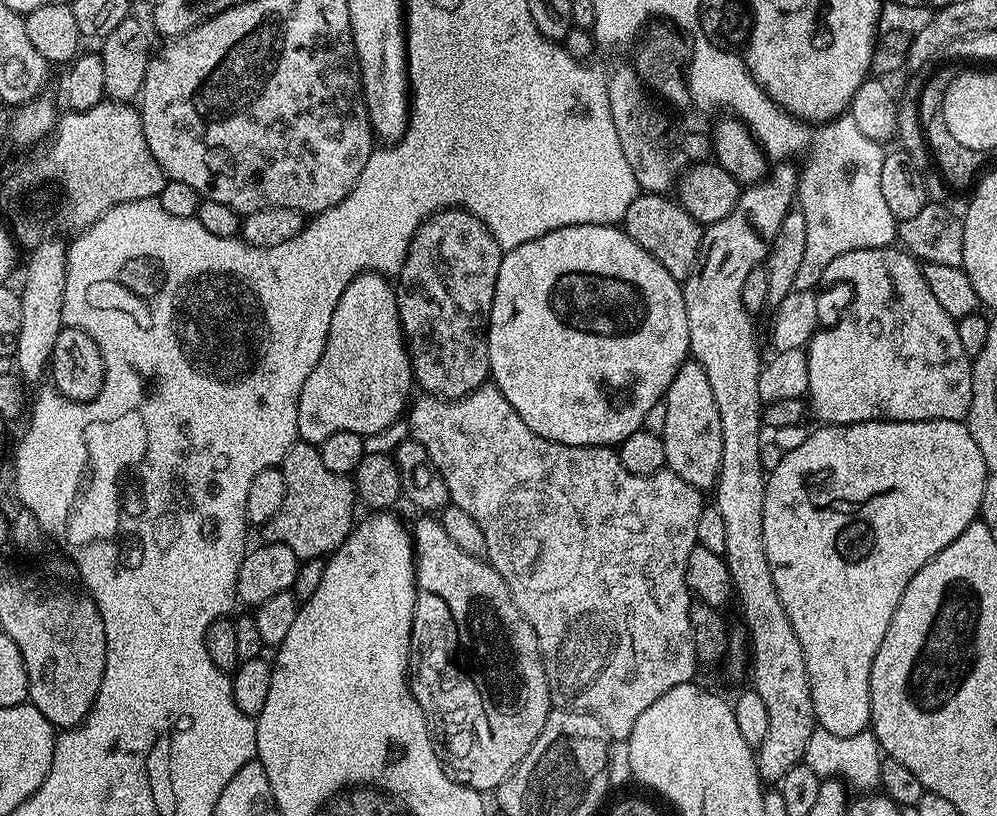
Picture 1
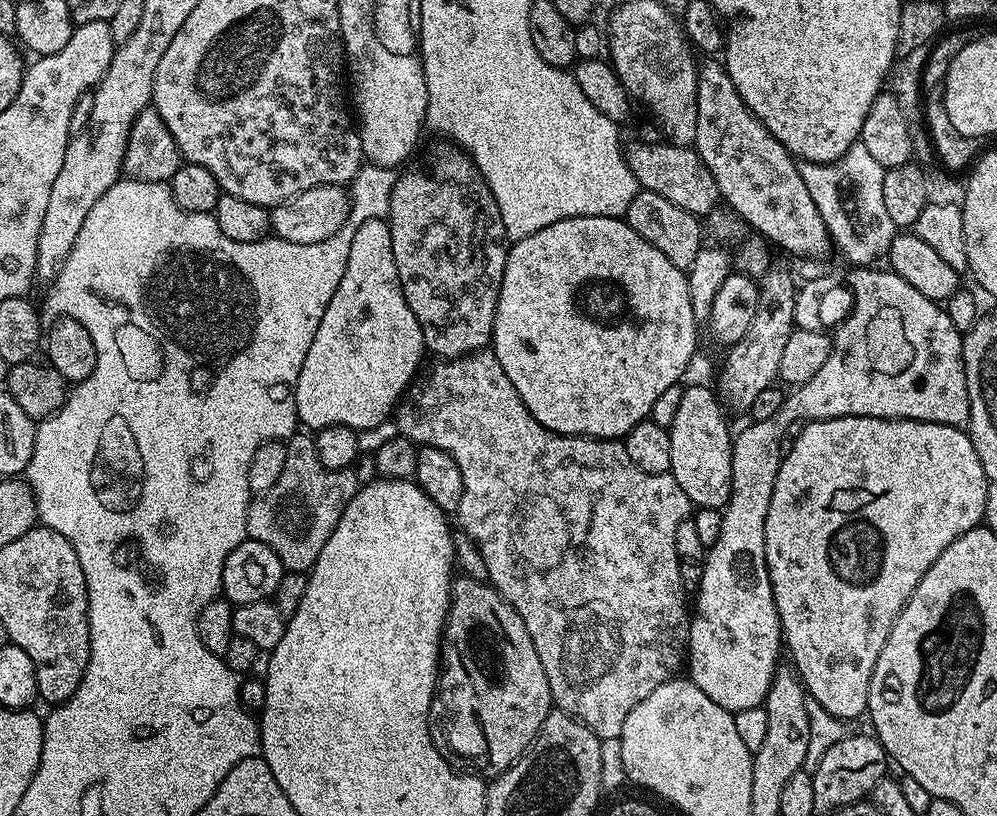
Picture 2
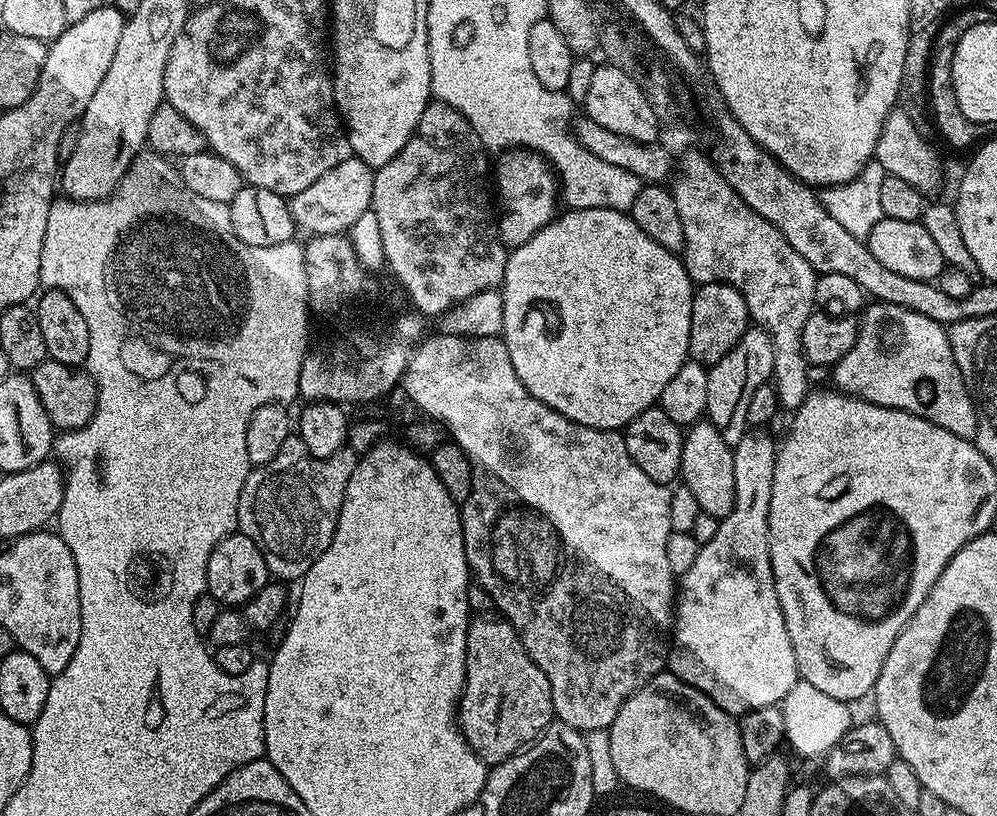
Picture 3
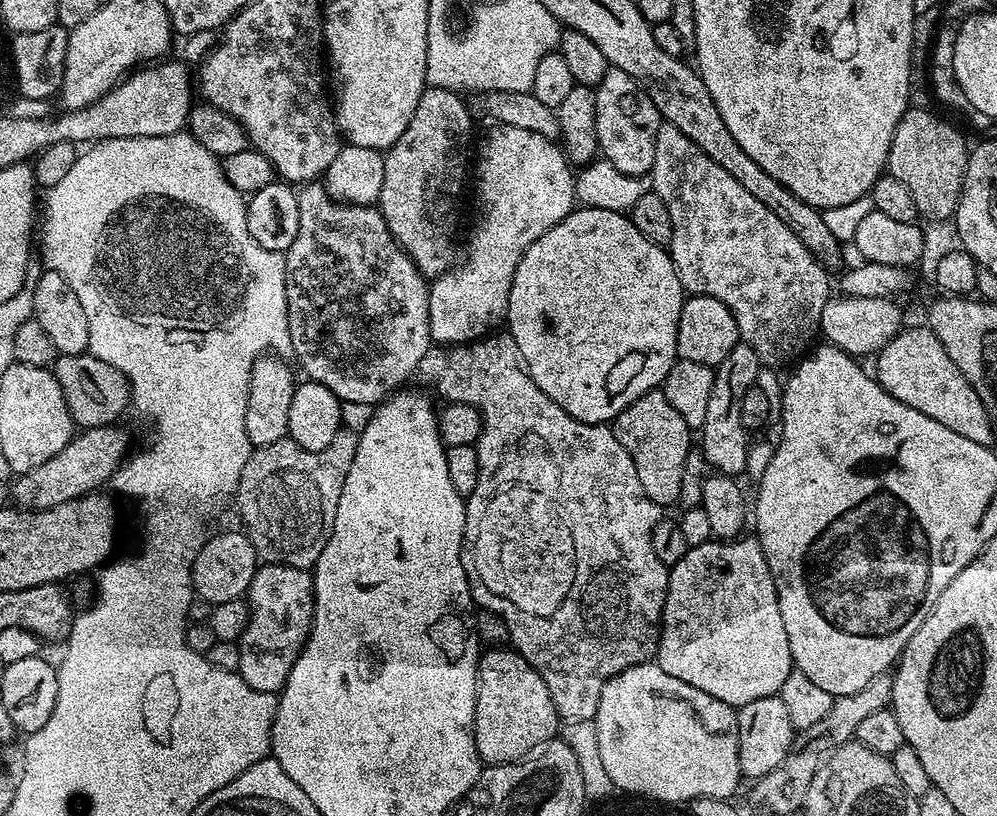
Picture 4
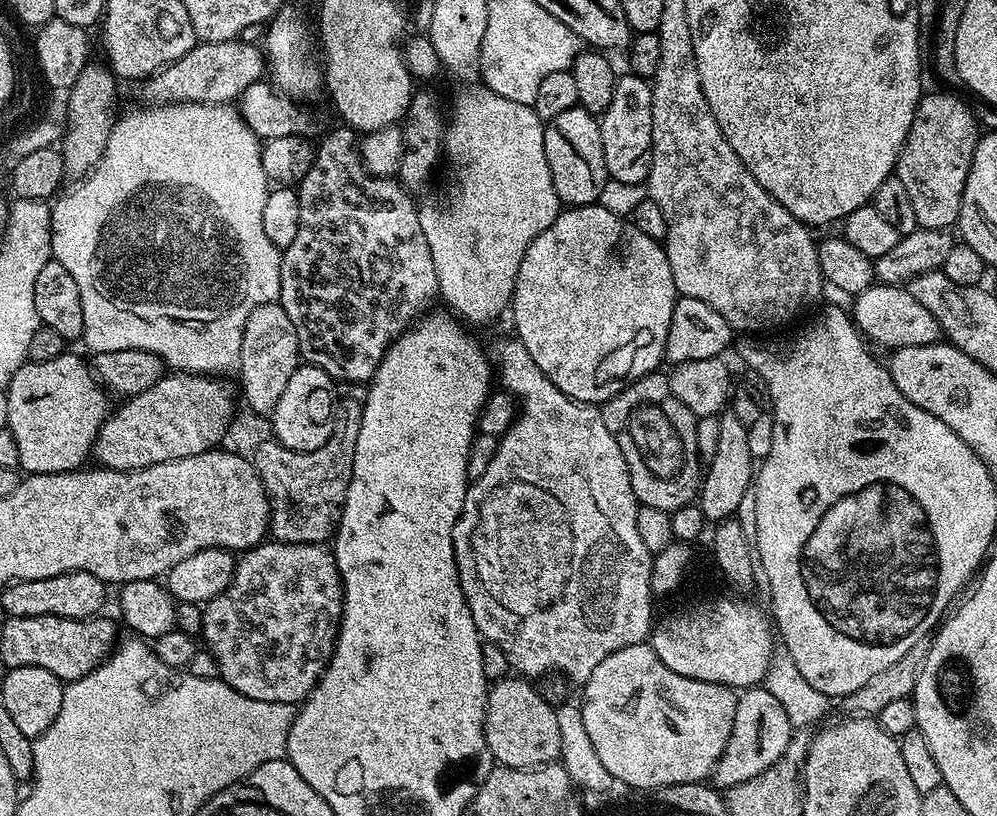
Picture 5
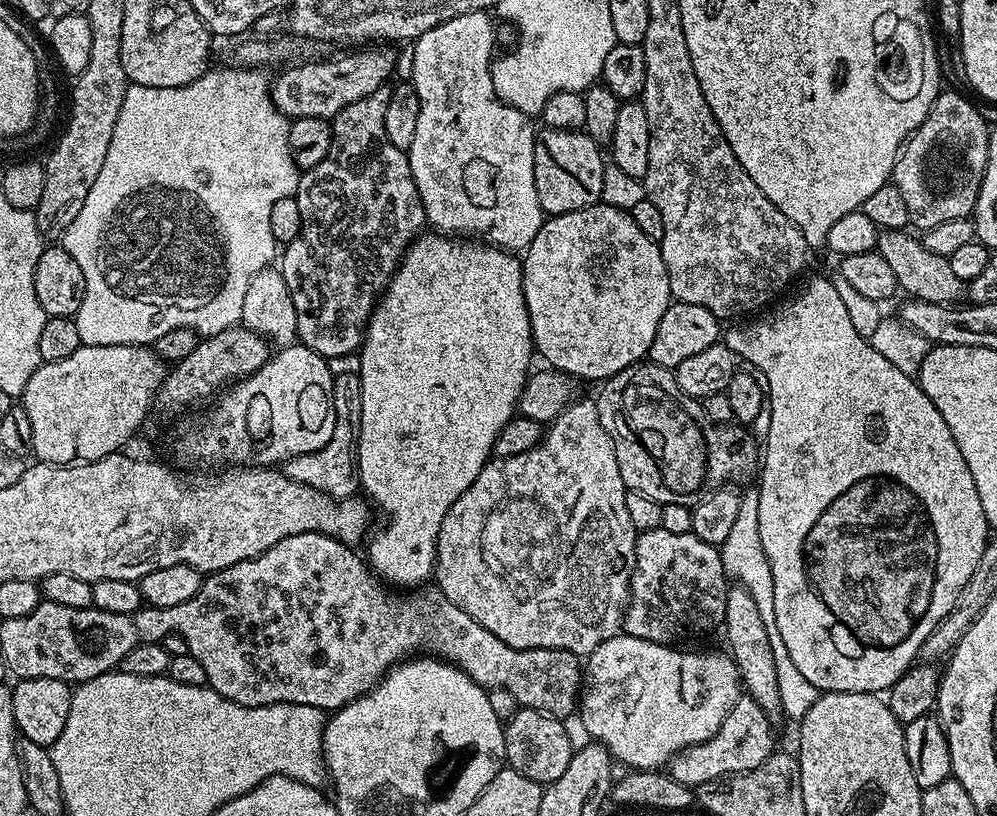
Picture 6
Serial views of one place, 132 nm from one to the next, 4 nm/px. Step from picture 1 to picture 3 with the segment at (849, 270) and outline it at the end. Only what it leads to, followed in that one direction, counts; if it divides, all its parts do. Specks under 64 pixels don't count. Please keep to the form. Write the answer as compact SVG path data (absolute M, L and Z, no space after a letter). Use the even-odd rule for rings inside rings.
M869 303L859 317L854 346L850 346L848 353L836 363L831 372L832 380L836 383L833 385L847 396L857 396L871 404L921 416L942 426L942 430L950 430L950 434L958 434L958 438L972 440L976 435L978 413L972 393L964 385L958 362L954 362L954 350L950 350L947 331L942 330L942 325L934 322L934 318L914 314L914 310L906 310L902 306ZM750 430L744 434L742 439L733 445L734 458L734 510L723 517L720 521L718 532L710 542L701 545L698 557L694 558L693 565L690 566L686 574L679 577L678 589L674 600L674 623L673 634L670 638L669 663L668 668L672 675L678 677L680 681L694 686L698 691L706 694L720 709L728 713L741 716L754 709L770 708L779 705L784 700L787 691L794 686L794 682L799 680L797 670L797 659L794 656L794 648L791 645L790 634L786 629L785 616L782 614L781 602L778 600L777 587L774 586L773 566L770 565L769 554L769 510L770 497L774 482L774 466L776 465L776 453L778 446L776 442L766 435L762 430Z

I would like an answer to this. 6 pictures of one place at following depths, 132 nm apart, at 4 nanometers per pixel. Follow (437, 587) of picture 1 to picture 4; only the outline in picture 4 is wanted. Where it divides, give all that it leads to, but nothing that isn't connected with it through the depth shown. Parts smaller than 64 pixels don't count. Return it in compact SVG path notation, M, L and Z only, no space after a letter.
M511 647L488 648L476 672L474 742L485 765L514 764L537 750L561 731L562 721L542 682L542 674Z

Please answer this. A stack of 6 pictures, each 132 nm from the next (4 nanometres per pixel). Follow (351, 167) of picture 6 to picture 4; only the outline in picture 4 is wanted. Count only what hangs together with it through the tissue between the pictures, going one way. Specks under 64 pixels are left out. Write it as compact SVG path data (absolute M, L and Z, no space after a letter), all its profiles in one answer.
M309 182L299 189L298 234L288 247L284 257L286 266L286 306L288 307L288 329L292 343L291 355L296 355L298 363L304 367L309 381L326 386L345 405L372 404L379 406L392 395L403 389L411 376L417 375L422 358L426 358L434 341L430 330L430 298L428 297L429 281L420 273L418 266L406 254L403 246L390 234L386 218L382 218L379 207L371 204L350 204L333 198L327 187L320 182Z

